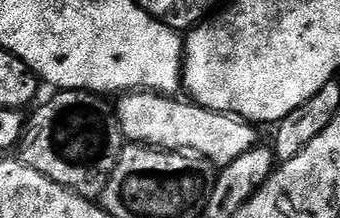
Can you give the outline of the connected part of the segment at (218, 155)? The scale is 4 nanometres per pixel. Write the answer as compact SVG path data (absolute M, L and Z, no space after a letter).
M129 91L115 102L116 118L125 138L138 145L153 149L187 151L197 157L204 157L217 167L234 163L238 155L246 155L258 143L257 126L231 113L210 111L191 100L176 101L175 96L147 91Z

